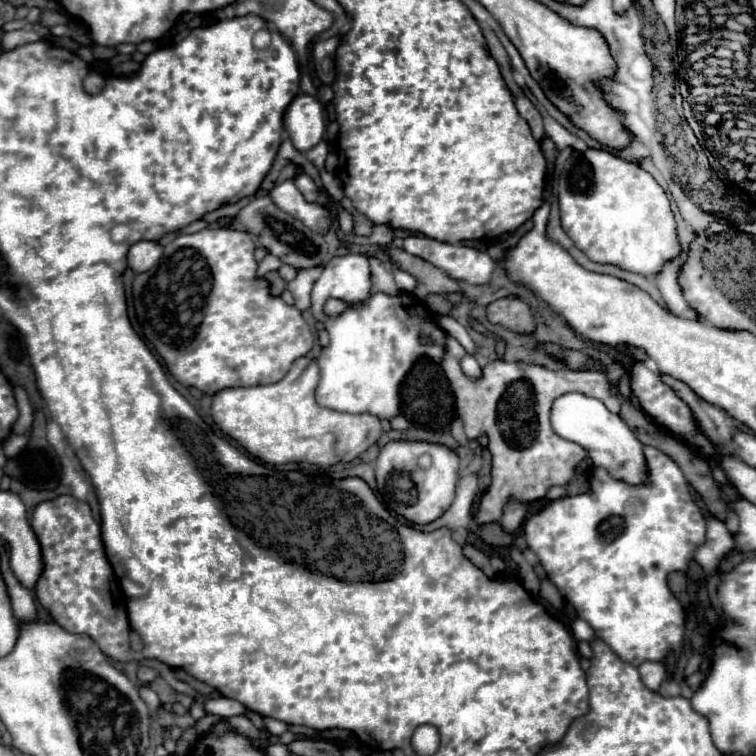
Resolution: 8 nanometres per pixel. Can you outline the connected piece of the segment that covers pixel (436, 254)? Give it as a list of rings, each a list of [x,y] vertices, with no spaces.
[[[408,236],[404,240],[404,250],[416,256],[420,254],[424,260],[446,270],[450,278],[466,280],[470,284],[488,282],[494,268],[494,260],[486,252],[426,236]]]

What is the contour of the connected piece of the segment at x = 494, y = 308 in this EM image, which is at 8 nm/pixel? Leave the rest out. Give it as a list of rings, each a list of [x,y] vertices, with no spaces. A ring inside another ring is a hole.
[[[502,298],[488,304],[486,318],[492,324],[500,324],[502,328],[508,328],[518,334],[532,334],[536,330],[532,310],[520,298]]]

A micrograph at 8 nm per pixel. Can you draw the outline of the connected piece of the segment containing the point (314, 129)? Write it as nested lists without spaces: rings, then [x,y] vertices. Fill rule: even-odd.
[[[298,94],[284,114],[284,126],[296,150],[306,152],[326,134],[324,108],[315,96]]]

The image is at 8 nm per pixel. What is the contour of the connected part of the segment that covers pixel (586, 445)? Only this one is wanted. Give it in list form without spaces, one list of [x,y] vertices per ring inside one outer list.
[[[570,392],[570,394],[556,398],[552,404],[552,428],[558,436],[582,446],[588,452],[592,464],[596,468],[608,470],[612,478],[618,478],[632,486],[650,484],[648,462],[644,456],[642,442],[638,442],[634,432],[620,420],[618,414],[612,414],[604,406],[604,402],[596,398],[588,398],[578,392]]]

